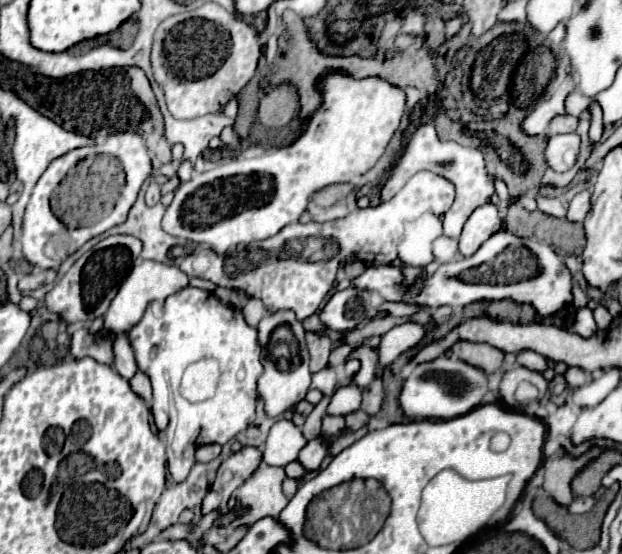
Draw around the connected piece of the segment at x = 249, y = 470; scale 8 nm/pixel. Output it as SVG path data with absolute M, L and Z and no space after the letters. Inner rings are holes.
M242 447L238 453L232 453L222 465L216 475L216 481L212 483L210 491L216 489L216 509L226 509L226 503L234 489L238 489L262 463L262 453L256 447ZM224 477L228 477L228 483L224 483ZM222 489L222 495L218 491Z

